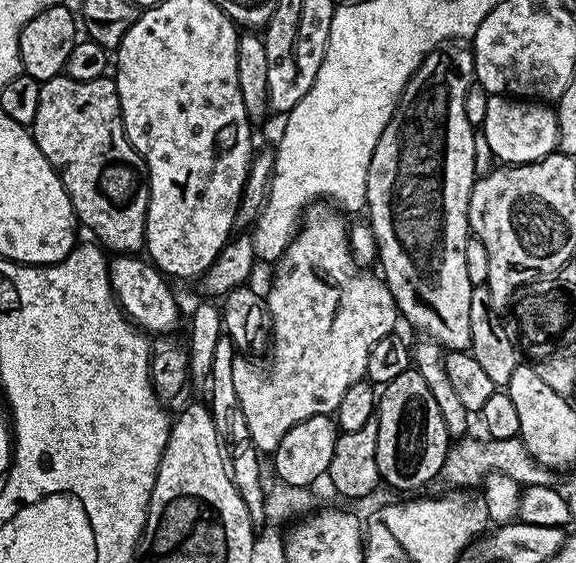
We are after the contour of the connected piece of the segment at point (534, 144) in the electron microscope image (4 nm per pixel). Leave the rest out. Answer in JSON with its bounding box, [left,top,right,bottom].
[482,94,560,165]

